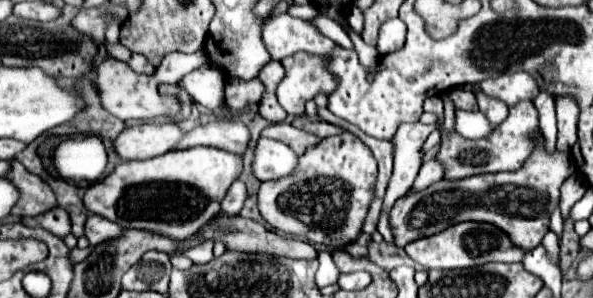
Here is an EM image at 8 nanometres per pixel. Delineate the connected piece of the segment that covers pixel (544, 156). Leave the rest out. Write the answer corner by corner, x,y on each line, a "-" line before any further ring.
535,132
535,148
529,156
529,160
523,164
523,168
515,172
497,172
497,174
483,174
483,176
469,176
463,180
439,180
431,184
427,190
411,196
403,196
401,200
395,202
395,206
389,212
389,226
393,232
393,244
397,248
403,248
409,242
415,242
419,238
431,236
435,232
441,232
443,228
451,228
459,222
485,222
485,224
495,224
507,236
511,242
523,250
533,250
539,246
541,238
549,232
549,220
555,208
559,206
559,188
561,184
575,172
575,164
567,152
547,152
545,148
545,136
543,132

